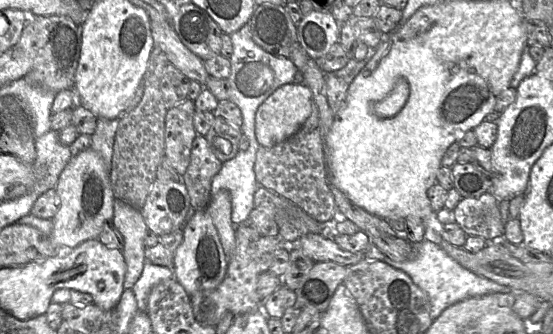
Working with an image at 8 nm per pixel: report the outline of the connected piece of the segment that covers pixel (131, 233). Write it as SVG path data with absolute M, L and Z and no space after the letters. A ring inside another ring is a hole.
M116 199L114 202L114 213L111 221L123 236L124 241L122 248L126 265L124 290L132 290L142 274L146 261L144 239L148 227L141 210L120 199Z

